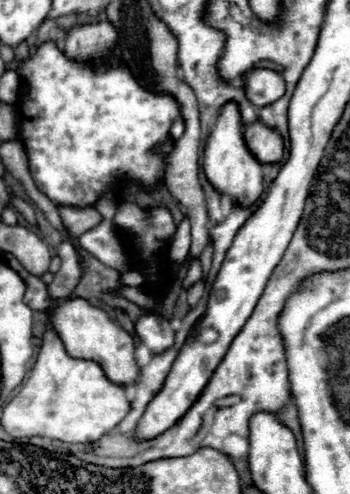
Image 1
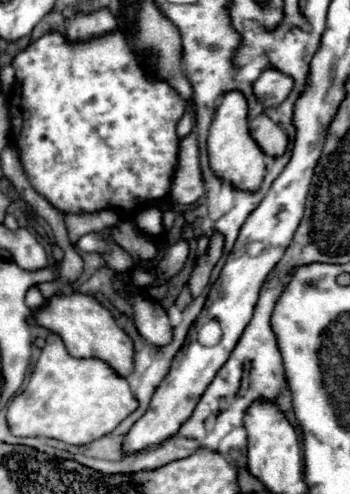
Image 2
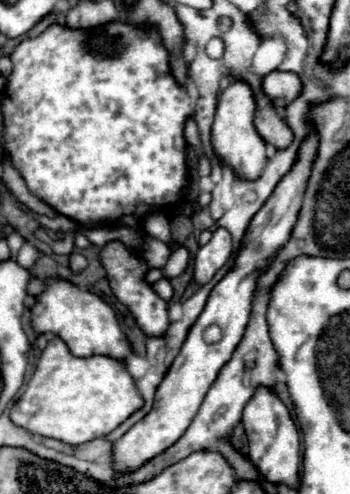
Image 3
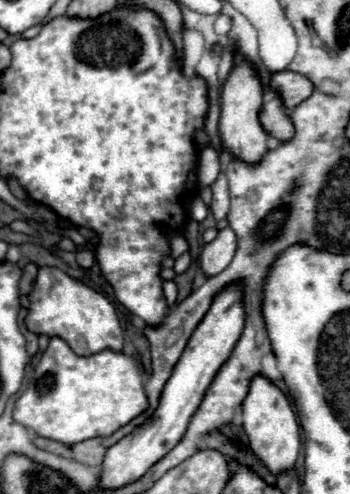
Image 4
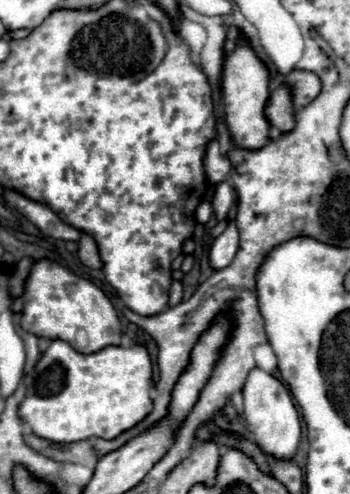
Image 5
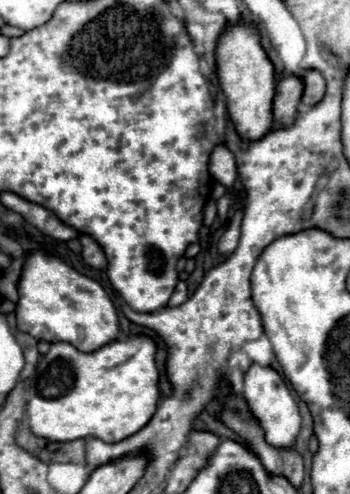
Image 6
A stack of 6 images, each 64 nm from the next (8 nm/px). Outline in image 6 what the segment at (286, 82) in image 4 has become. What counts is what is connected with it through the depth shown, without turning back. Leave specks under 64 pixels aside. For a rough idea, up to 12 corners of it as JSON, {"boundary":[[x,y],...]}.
{"boundary":[[320,72],[304,74],[304,104],[316,104],[326,92]]}

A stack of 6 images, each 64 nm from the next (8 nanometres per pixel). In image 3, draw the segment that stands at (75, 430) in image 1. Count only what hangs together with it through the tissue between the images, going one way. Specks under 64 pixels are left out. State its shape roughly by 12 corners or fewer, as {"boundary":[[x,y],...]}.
{"boundary":[[44,348],[14,424],[76,446],[142,406],[126,362]]}

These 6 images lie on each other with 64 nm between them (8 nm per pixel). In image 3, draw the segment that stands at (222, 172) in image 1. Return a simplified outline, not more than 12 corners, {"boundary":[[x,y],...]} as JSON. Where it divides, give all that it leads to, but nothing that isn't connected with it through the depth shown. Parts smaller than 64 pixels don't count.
{"boundary":[[246,80],[222,90],[214,152],[250,180],[266,164],[254,126],[256,96]]}

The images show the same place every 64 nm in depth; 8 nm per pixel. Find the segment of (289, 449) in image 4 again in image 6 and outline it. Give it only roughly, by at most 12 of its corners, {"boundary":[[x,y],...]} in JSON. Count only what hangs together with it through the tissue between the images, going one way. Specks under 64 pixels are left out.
{"boundary":[[272,366],[246,370],[244,398],[268,436],[288,448],[300,412]]}

